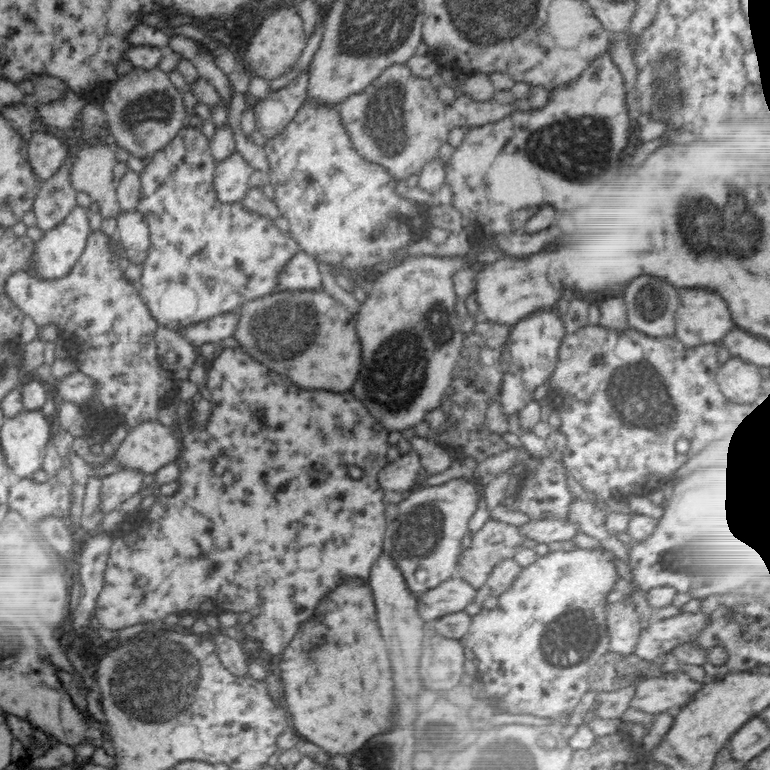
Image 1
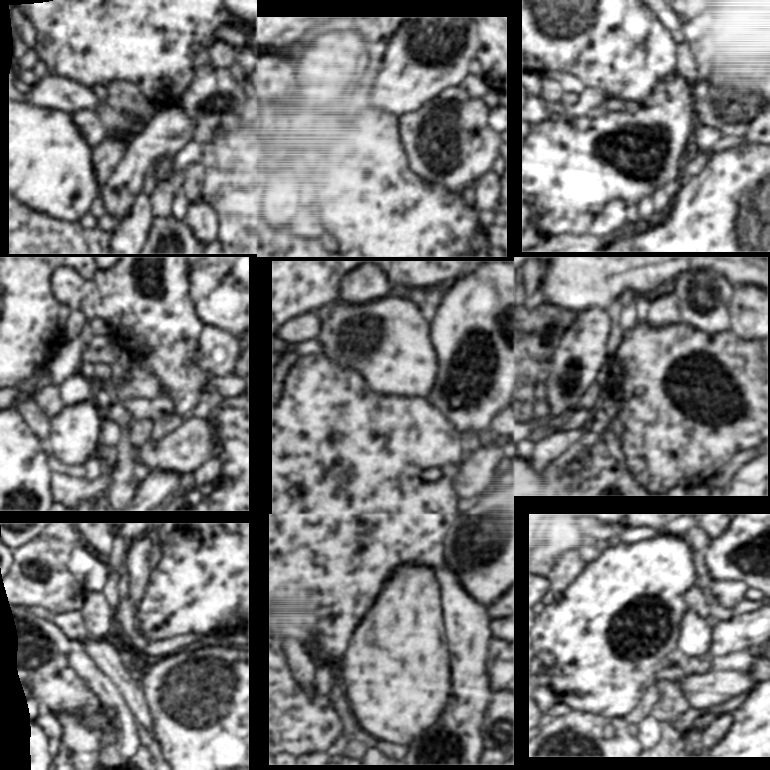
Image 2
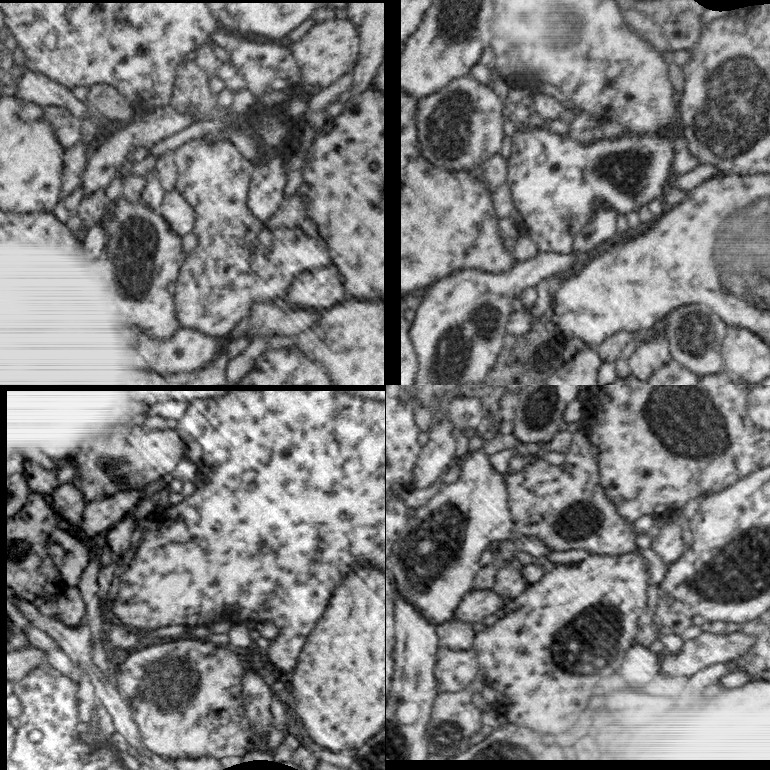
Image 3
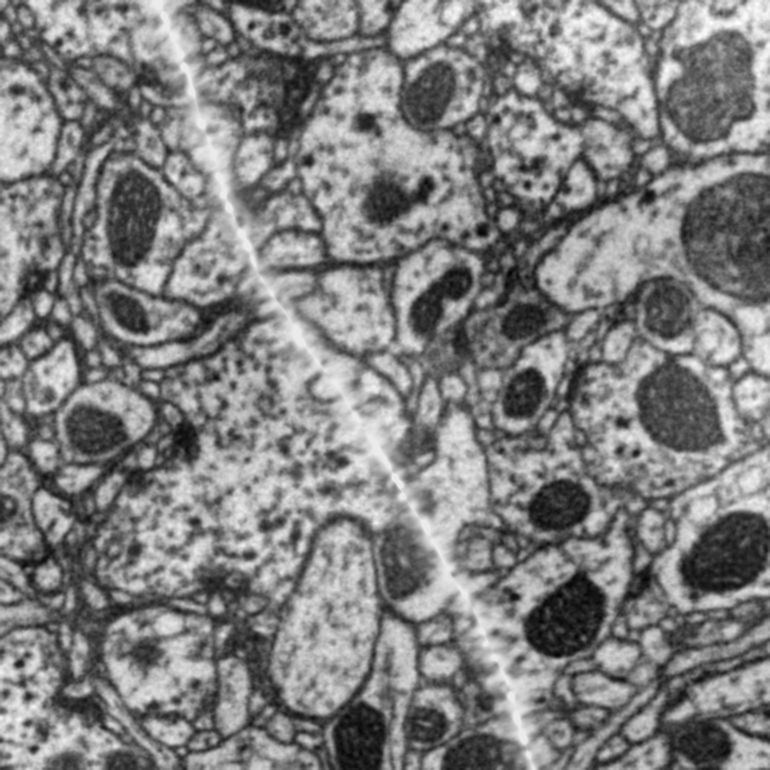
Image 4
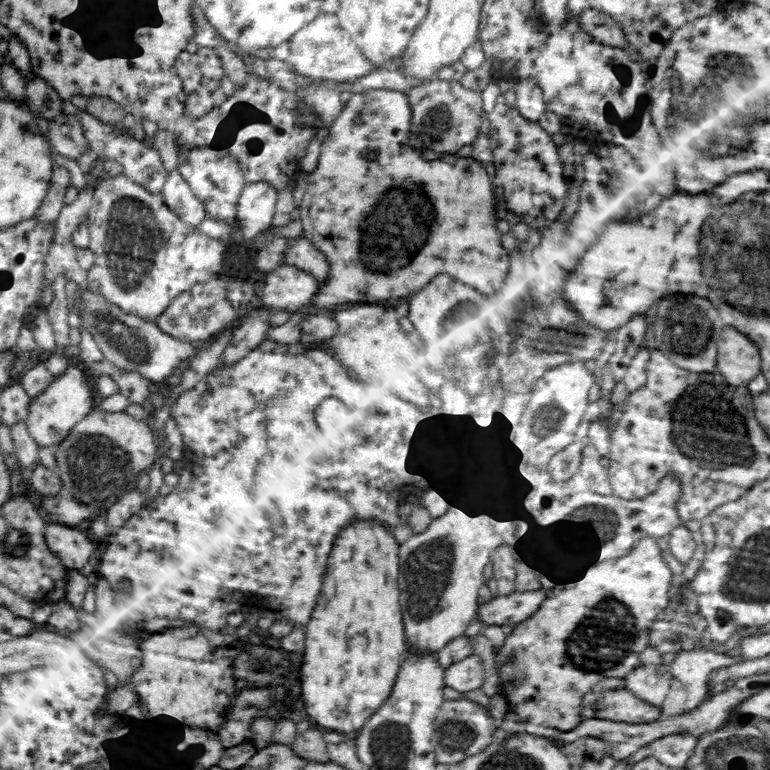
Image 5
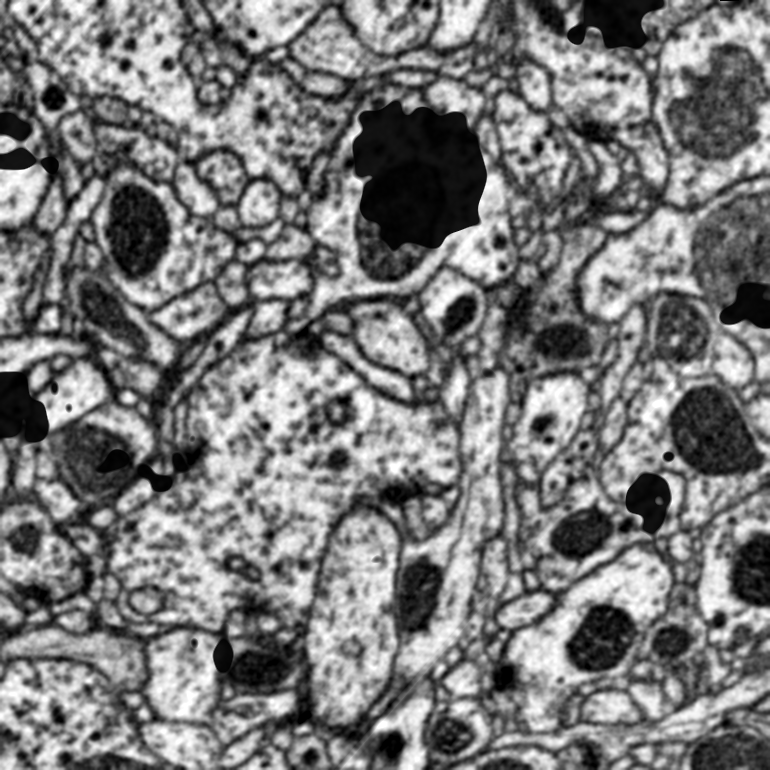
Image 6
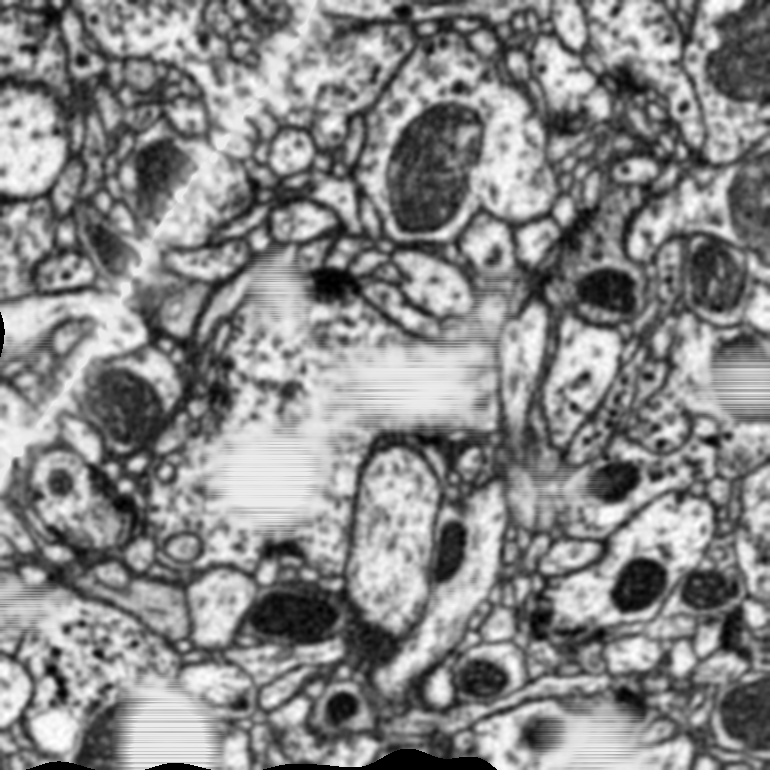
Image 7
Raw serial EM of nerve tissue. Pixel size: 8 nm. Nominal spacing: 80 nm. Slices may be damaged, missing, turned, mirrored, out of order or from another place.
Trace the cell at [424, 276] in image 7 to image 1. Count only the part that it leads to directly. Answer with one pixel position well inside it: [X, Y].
[305, 336]

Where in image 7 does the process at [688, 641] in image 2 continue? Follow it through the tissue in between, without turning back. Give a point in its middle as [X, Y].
[683, 660]

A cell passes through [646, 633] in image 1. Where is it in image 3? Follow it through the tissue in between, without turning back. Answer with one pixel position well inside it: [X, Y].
[697, 655]

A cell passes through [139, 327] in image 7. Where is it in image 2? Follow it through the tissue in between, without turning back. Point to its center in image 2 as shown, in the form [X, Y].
[75, 434]

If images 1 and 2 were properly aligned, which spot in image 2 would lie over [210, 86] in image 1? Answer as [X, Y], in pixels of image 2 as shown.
[263, 105]

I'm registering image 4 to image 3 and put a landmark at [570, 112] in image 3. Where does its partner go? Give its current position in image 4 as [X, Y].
[549, 86]

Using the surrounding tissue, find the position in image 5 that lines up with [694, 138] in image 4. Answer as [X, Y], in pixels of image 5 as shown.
[706, 155]

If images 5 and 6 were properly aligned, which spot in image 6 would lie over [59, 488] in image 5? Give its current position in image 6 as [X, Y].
[64, 484]

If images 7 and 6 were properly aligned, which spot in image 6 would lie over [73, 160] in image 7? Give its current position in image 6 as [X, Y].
[48, 199]

